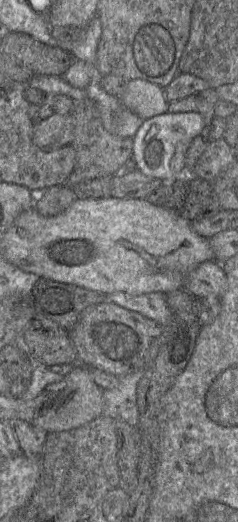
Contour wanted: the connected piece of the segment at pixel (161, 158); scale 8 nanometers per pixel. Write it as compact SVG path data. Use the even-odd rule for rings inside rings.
M164 113L144 120L133 139L132 163L146 176L171 183L186 176L186 155L192 140L204 127L198 113Z

